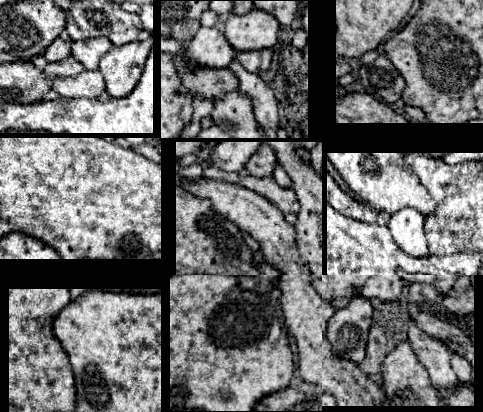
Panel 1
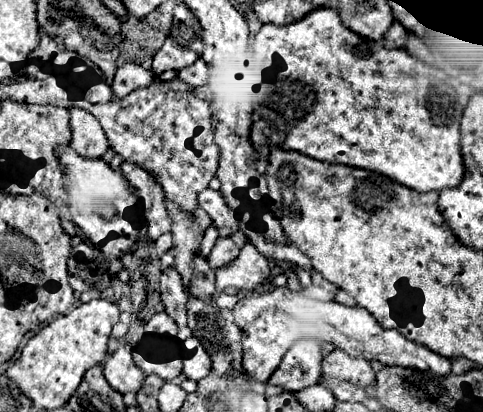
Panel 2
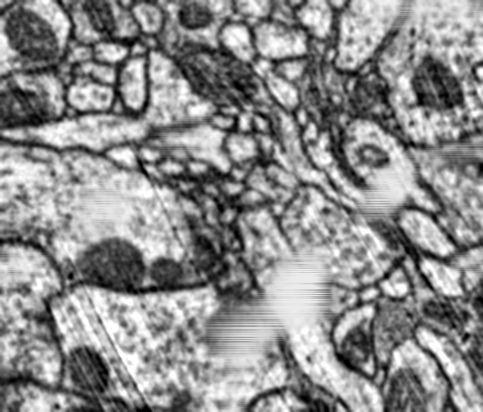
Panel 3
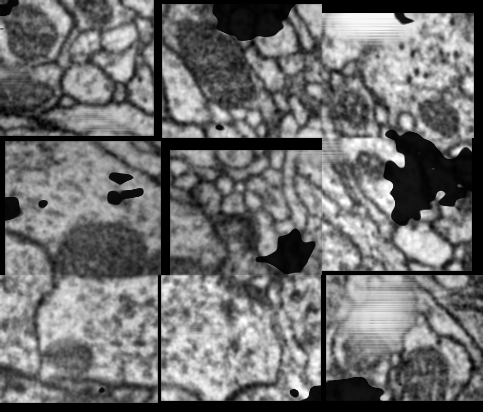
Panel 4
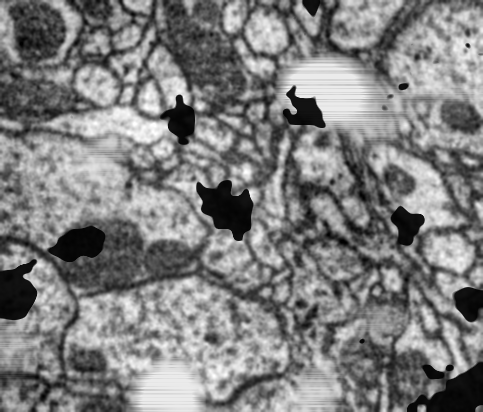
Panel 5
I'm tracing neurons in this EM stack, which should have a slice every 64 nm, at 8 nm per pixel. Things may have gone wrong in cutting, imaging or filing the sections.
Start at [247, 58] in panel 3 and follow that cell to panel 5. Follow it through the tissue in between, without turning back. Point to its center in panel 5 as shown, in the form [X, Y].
[236, 13]

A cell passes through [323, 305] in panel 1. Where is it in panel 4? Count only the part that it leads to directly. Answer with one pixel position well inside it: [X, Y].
[357, 289]

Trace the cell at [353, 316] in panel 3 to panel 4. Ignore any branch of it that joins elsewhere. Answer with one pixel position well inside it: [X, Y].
[359, 353]

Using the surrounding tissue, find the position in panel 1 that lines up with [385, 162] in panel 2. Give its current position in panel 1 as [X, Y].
[128, 310]

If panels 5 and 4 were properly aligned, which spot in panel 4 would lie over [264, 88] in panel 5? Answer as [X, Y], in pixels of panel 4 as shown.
[268, 92]

